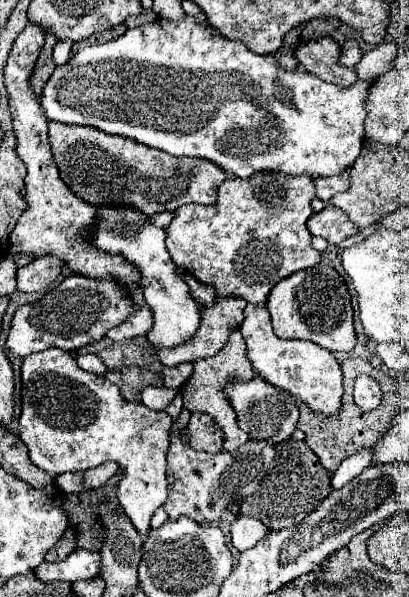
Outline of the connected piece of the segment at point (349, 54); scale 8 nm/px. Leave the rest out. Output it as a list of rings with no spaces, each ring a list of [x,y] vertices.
[[[348,40],[342,48],[342,56],[340,56],[340,62],[344,66],[356,66],[362,58],[362,52],[360,52],[360,46],[356,40]]]

